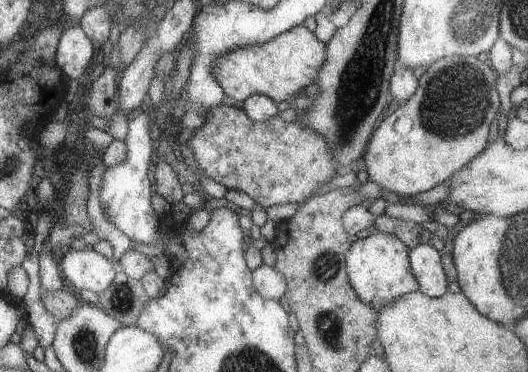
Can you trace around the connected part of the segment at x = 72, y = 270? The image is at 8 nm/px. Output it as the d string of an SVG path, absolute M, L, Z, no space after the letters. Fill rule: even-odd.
M92 248L70 249L62 259L64 278L79 290L91 290L99 296L115 278L114 263Z

